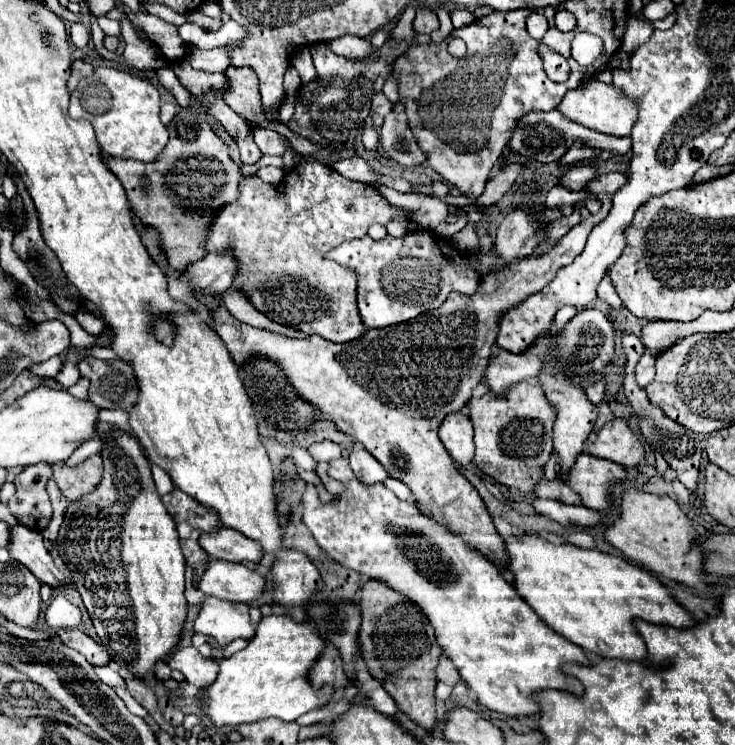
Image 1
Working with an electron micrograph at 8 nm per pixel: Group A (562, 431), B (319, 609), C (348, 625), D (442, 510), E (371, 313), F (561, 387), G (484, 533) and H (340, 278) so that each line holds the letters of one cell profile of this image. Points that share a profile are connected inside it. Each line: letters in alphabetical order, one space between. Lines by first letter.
A F
B C
D G
E
H

